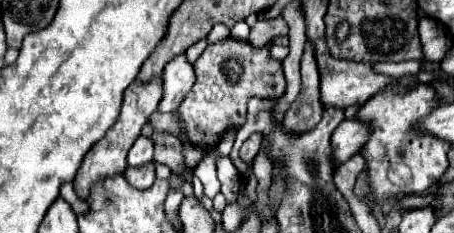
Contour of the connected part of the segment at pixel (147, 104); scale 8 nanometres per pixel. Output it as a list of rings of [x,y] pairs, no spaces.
[[[157,76],[157,80],[149,80],[149,84],[137,84],[137,80],[125,90],[125,98],[123,98],[123,106],[119,112],[117,122],[113,124],[113,128],[109,128],[109,132],[105,134],[103,140],[95,142],[91,146],[91,150],[85,154],[81,168],[77,170],[77,176],[73,180],[75,192],[79,194],[79,198],[85,198],[89,194],[89,188],[93,184],[97,184],[99,180],[105,180],[105,176],[113,176],[115,172],[121,172],[127,168],[127,152],[133,146],[133,142],[137,140],[137,136],[141,134],[143,124],[149,120],[149,116],[157,110],[157,104],[161,102],[161,76]]]

